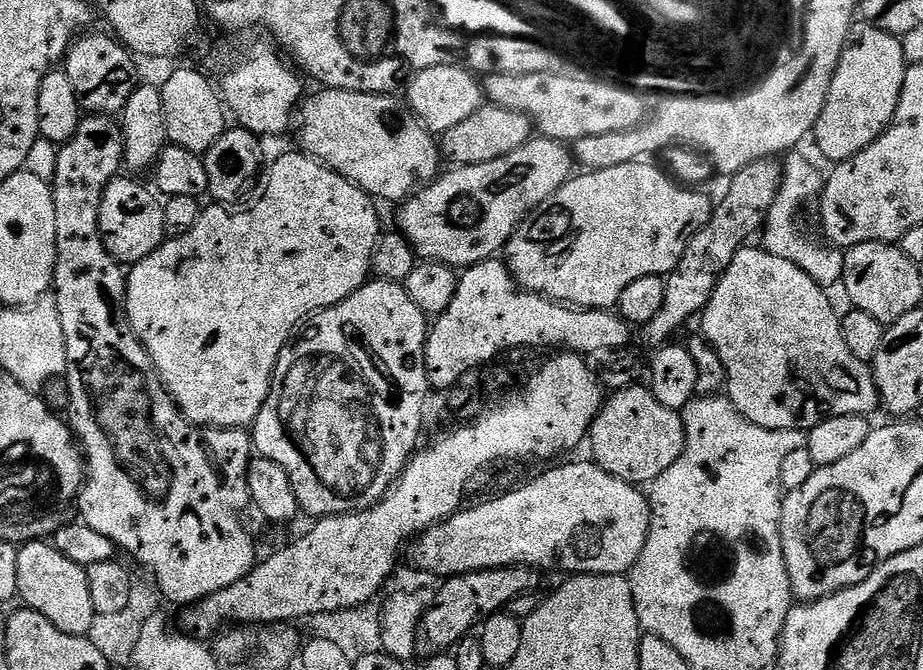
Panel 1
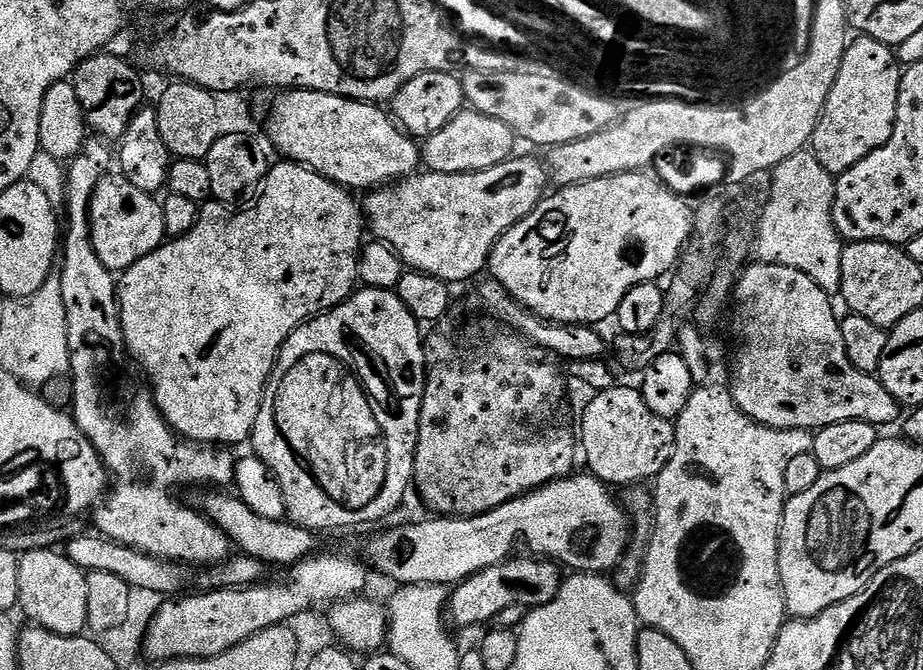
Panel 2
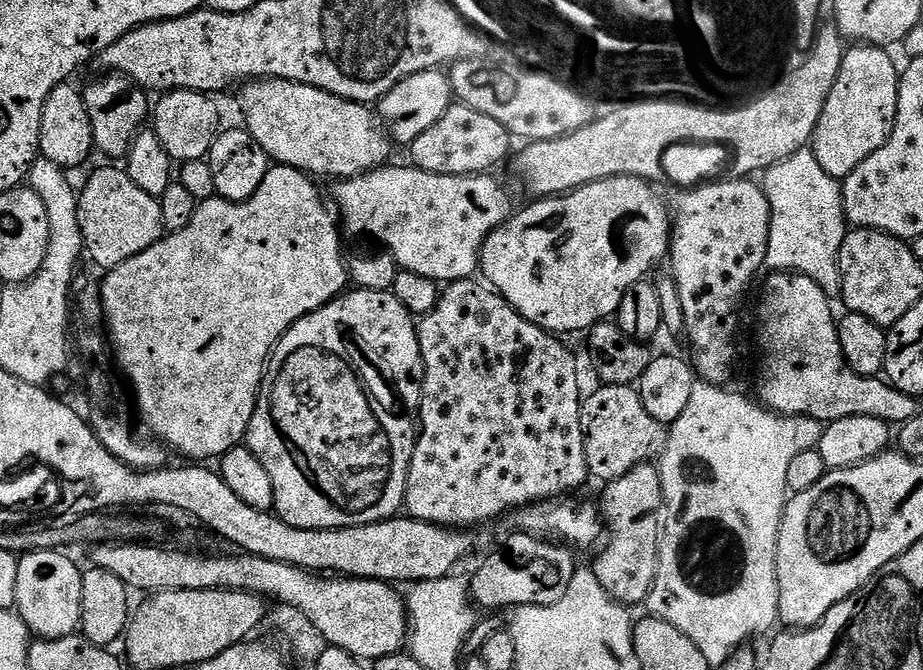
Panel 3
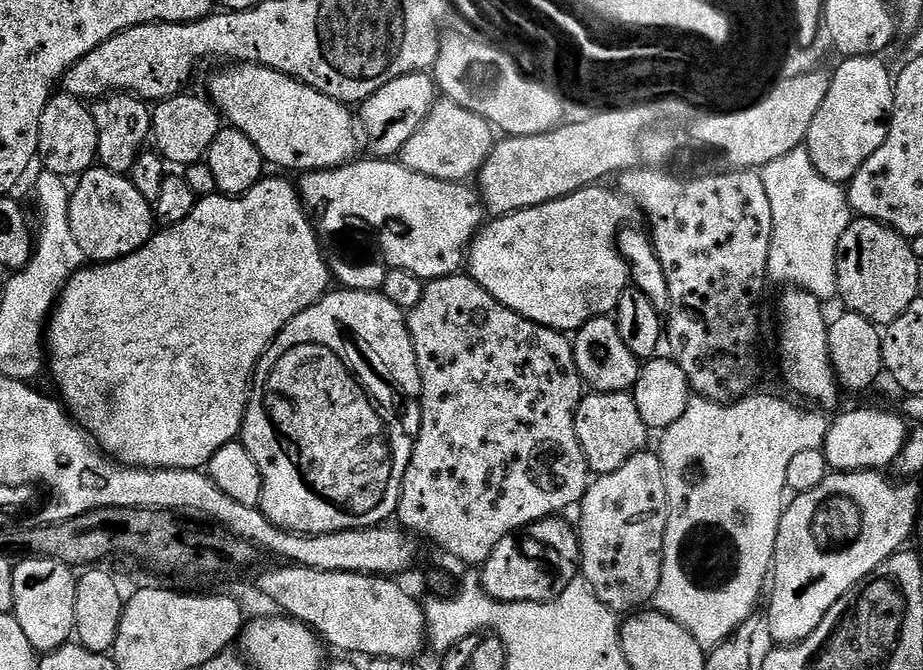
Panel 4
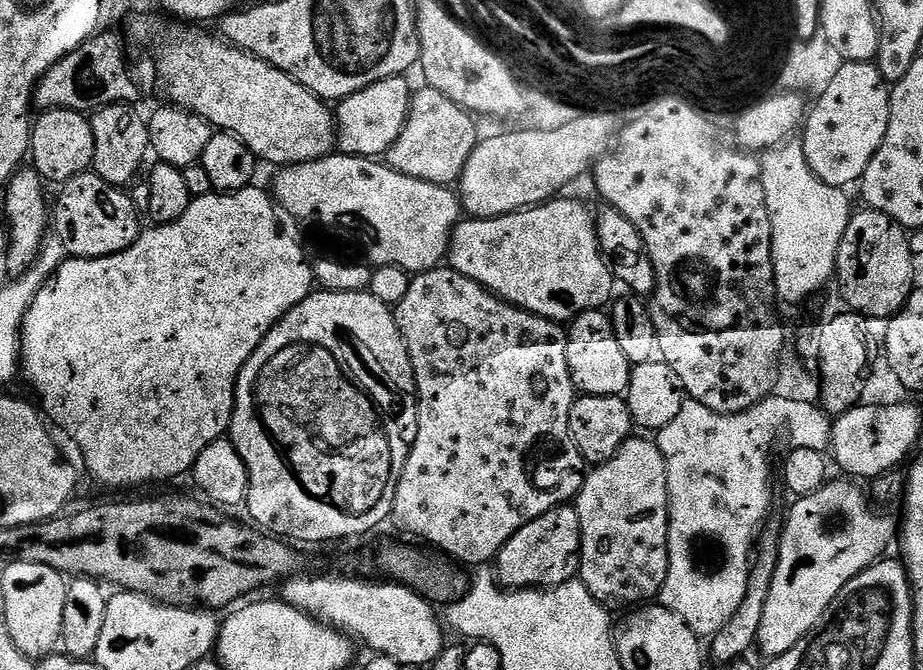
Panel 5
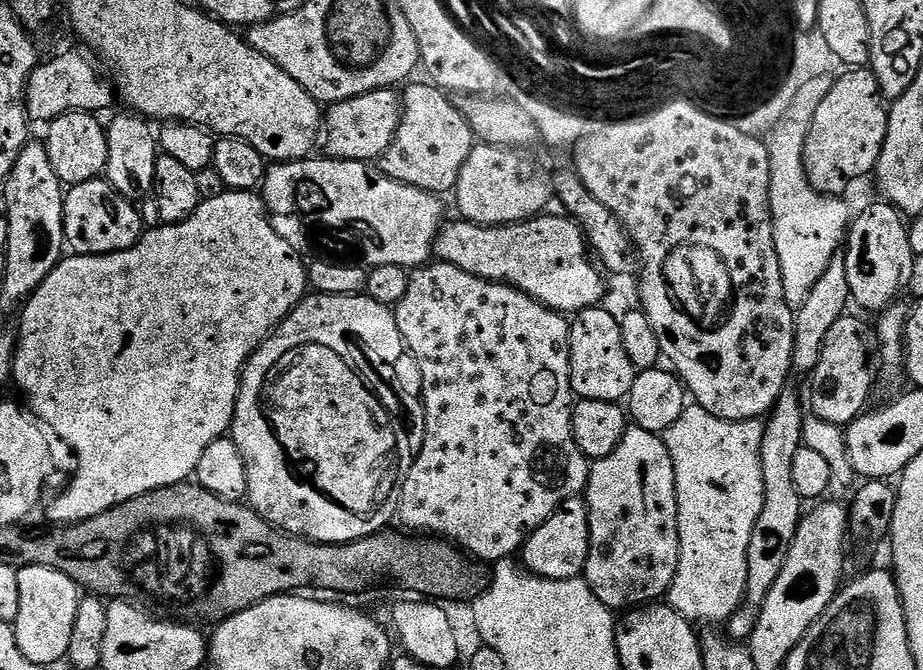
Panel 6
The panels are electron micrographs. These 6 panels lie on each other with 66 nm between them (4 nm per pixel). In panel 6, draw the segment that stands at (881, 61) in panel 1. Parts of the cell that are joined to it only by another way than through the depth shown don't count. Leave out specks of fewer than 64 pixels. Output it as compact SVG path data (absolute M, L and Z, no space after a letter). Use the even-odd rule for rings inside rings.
M871 67L853 68L845 73L833 79L832 89L818 107L805 142L804 169L810 186L827 196L844 194L855 180L875 169L888 125L888 108L882 103Z

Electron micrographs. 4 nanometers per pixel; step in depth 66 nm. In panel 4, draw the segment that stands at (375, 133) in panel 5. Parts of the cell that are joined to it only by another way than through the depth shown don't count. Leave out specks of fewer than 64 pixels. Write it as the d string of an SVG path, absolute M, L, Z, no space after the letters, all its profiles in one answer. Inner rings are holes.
M413 70L405 76L394 78L394 82L386 82L382 90L363 101L358 108L358 120L362 125L363 135L364 132L368 135L368 144L372 147L371 155L376 158L392 158L399 154L414 130L422 126L437 99L435 79L431 75Z

